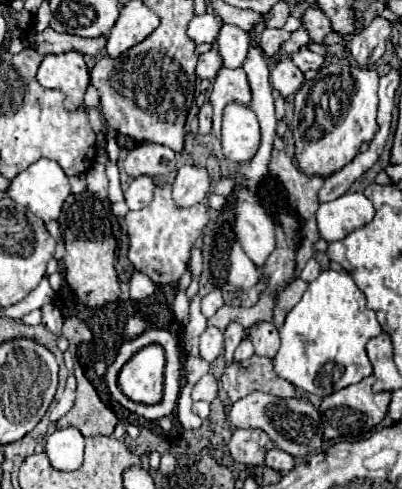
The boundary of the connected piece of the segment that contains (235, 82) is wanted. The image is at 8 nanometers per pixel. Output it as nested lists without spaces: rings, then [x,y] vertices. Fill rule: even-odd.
[[[222,67],[216,75],[216,79],[214,79],[214,89],[212,89],[212,95],[210,95],[210,103],[214,107],[212,133],[216,137],[220,137],[220,123],[222,123],[224,107],[228,105],[228,101],[240,101],[240,105],[250,107],[252,93],[250,93],[250,85],[248,85],[244,69]]]

